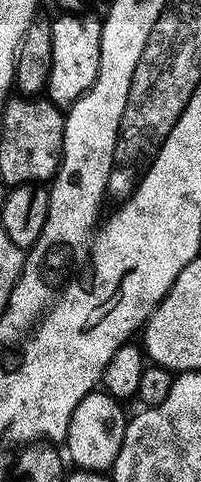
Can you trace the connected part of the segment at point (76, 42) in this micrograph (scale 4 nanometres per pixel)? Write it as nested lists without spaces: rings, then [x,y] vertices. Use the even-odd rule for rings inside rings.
[[[61,17],[52,22],[51,29],[51,69],[47,72],[49,79],[48,100],[67,111],[95,83],[99,75],[99,59],[101,58],[101,30],[103,22],[97,17]]]

